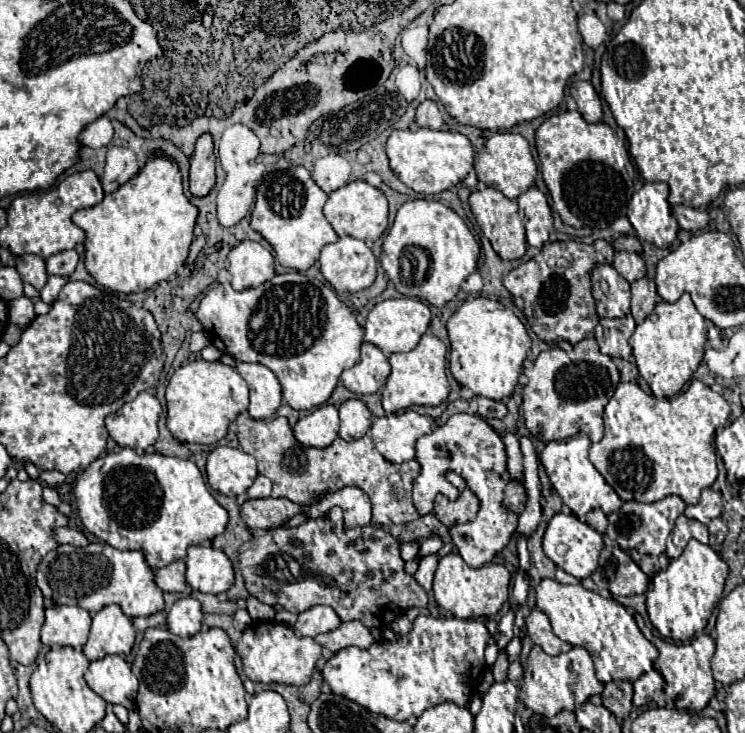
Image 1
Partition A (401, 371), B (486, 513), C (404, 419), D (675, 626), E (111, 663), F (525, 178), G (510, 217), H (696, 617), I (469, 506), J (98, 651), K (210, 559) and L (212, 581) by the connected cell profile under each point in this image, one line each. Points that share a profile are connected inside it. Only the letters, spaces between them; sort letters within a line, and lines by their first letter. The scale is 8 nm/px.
A
B
C
D H
E
F
G
I
J
K L

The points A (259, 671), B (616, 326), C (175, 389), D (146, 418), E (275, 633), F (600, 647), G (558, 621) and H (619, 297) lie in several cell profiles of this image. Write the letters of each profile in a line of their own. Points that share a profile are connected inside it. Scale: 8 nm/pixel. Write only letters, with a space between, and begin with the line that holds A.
A E
B
C
D
F G
H

